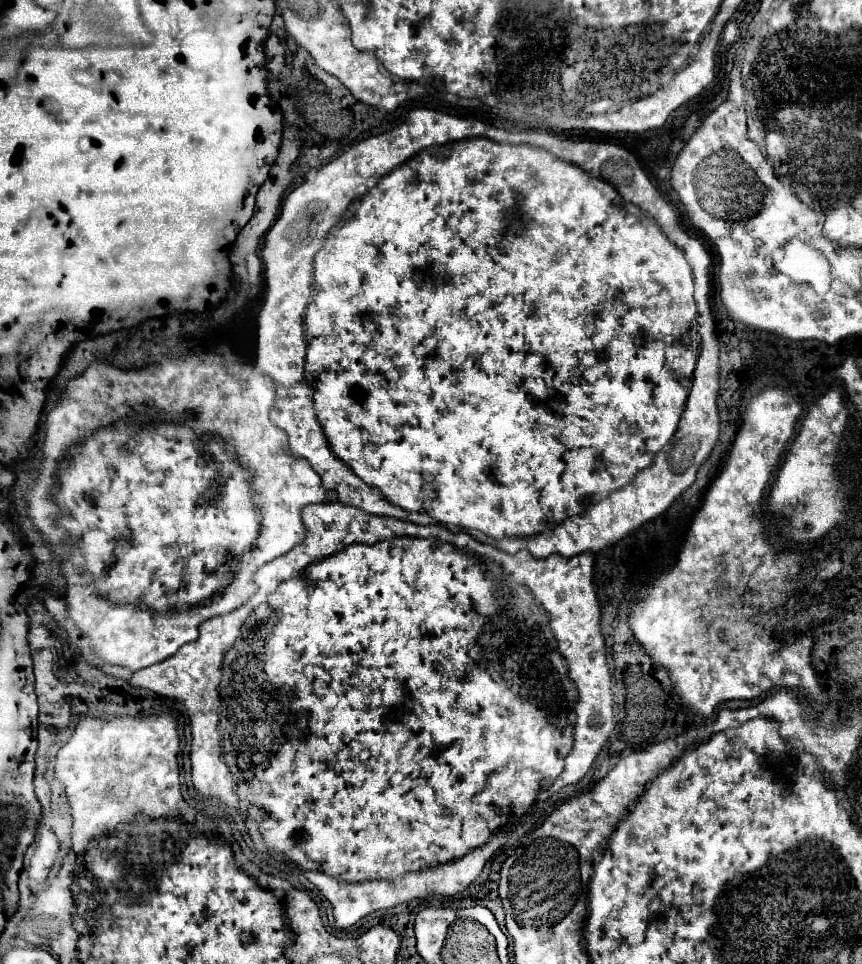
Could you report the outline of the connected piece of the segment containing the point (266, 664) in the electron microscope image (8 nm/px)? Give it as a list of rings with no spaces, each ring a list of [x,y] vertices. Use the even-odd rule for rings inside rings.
[[[331,500],[331,502],[321,502],[321,504],[313,504],[313,506],[305,506],[303,508],[303,512],[301,512],[301,518],[303,518],[303,524],[305,524],[305,540],[301,542],[301,544],[297,544],[297,546],[293,546],[287,554],[283,554],[283,556],[279,556],[279,558],[275,558],[275,560],[271,560],[269,564],[265,564],[265,566],[261,566],[261,568],[257,568],[257,572],[253,574],[253,582],[255,582],[255,586],[257,586],[257,594],[253,596],[253,602],[257,604],[257,602],[263,602],[277,586],[277,590],[267,598],[267,604],[269,604],[269,616],[263,620],[263,622],[267,622],[267,624],[259,624],[257,620],[251,620],[249,618],[249,622],[245,622],[245,606],[241,606],[241,608],[237,608],[237,610],[233,610],[233,612],[229,612],[229,614],[225,614],[225,616],[215,616],[213,620],[205,620],[205,624],[201,624],[201,628],[199,628],[199,638],[193,642],[193,644],[185,644],[185,648],[181,648],[179,652],[177,652],[177,656],[171,656],[169,660],[165,660],[165,664],[155,664],[153,668],[141,668],[141,672],[133,672],[133,676],[131,676],[131,686],[137,686],[137,688],[147,688],[147,690],[151,690],[151,692],[155,692],[155,694],[159,694],[159,696],[165,696],[165,698],[173,698],[173,700],[179,700],[183,706],[185,706],[185,710],[187,710],[187,714],[189,714],[189,724],[191,724],[191,732],[193,732],[193,746],[191,746],[191,766],[193,766],[193,772],[191,772],[191,776],[193,776],[193,786],[195,786],[195,790],[197,790],[197,794],[201,794],[201,796],[213,796],[213,798],[219,798],[221,802],[225,802],[225,804],[237,804],[239,802],[239,798],[243,800],[243,804],[245,804],[245,808],[247,808],[247,814],[249,814],[249,818],[251,820],[255,820],[257,822],[257,826],[259,826],[259,830],[249,830],[249,834],[251,834],[251,840],[253,840],[253,844],[255,844],[255,848],[259,850],[259,852],[269,852],[269,848],[271,850],[275,850],[275,852],[283,852],[285,856],[289,856],[297,866],[301,866],[304,871],[316,871],[319,872],[307,872],[307,880],[315,886],[315,888],[319,888],[321,890],[321,894],[329,900],[329,904],[333,906],[333,916],[335,916],[335,924],[337,924],[337,928],[349,928],[349,926],[353,926],[353,924],[357,924],[363,916],[367,916],[367,914],[371,914],[371,912],[377,912],[377,910],[385,910],[385,908],[389,908],[389,906],[397,906],[397,904],[401,904],[401,902],[411,902],[411,900],[421,900],[421,898],[427,898],[427,896],[435,896],[435,894],[439,894],[439,896],[455,896],[457,892],[463,892],[481,872],[483,872],[483,866],[489,862],[489,858],[503,846],[503,842],[505,842],[505,836],[495,836],[499,830],[503,830],[507,824],[509,824],[509,818],[511,816],[523,816],[527,810],[529,810],[529,806],[535,802],[535,798],[537,798],[537,794],[541,792],[541,790],[545,790],[545,788],[549,788],[551,784],[553,784],[553,780],[555,780],[555,788],[549,788],[547,792],[549,794],[553,794],[553,792],[557,792],[557,790],[561,790],[563,786],[569,786],[569,784],[577,784],[585,774],[587,774],[587,770],[591,768],[591,764],[595,762],[595,758],[599,756],[599,752],[601,752],[601,748],[605,746],[605,742],[609,740],[609,736],[611,736],[611,732],[613,732],[613,728],[615,728],[615,718],[613,718],[613,692],[611,692],[611,672],[609,672],[609,666],[607,666],[607,656],[605,656],[605,638],[603,638],[603,632],[601,632],[601,612],[599,612],[599,602],[597,602],[597,588],[595,588],[595,584],[593,584],[593,564],[595,564],[595,558],[593,558],[593,552],[583,552],[583,554],[577,554],[577,556],[571,556],[571,558],[565,558],[565,556],[561,556],[561,554],[553,554],[553,556],[547,556],[547,558],[533,558],[529,552],[525,552],[525,550],[521,550],[521,552],[517,552],[517,554],[505,554],[505,552],[501,552],[501,550],[497,550],[495,546],[489,546],[489,544],[481,544],[481,542],[477,542],[475,538],[471,538],[467,532],[451,532],[451,530],[447,530],[447,528],[437,528],[437,538],[433,538],[435,536],[435,526],[439,526],[439,524],[431,524],[431,526],[417,526],[417,524],[413,524],[413,522],[405,522],[405,520],[397,520],[397,518],[385,518],[385,516],[373,516],[373,514],[365,514],[365,512],[361,512],[361,510],[357,510],[357,508],[353,508],[353,506],[343,506],[339,500]],[[461,548],[469,548],[471,552],[477,552],[477,554],[483,554],[483,556],[487,556],[487,558],[493,558],[495,562],[493,562],[493,566],[491,566],[491,562],[487,562],[487,560],[483,560],[483,558],[479,558],[479,556],[475,556],[475,554],[471,554],[471,552],[465,552],[465,550],[461,550]],[[249,766],[253,766],[253,780],[251,782],[243,782],[243,768],[249,768]]]

